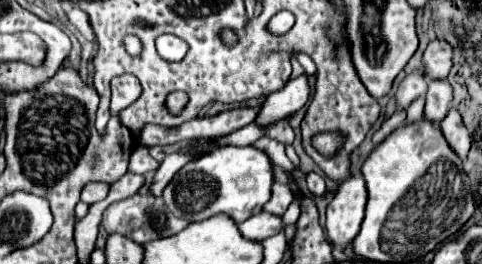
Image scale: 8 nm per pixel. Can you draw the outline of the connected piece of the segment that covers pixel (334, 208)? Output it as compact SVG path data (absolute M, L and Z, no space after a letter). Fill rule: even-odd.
M362 176L342 182L326 208L326 236L332 246L346 248L360 232L366 206L366 186Z

